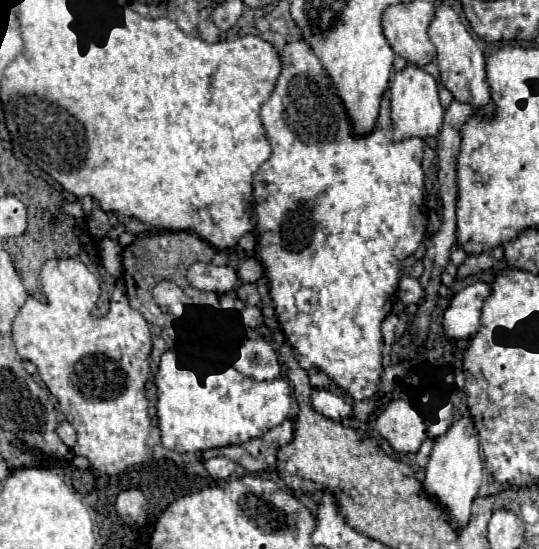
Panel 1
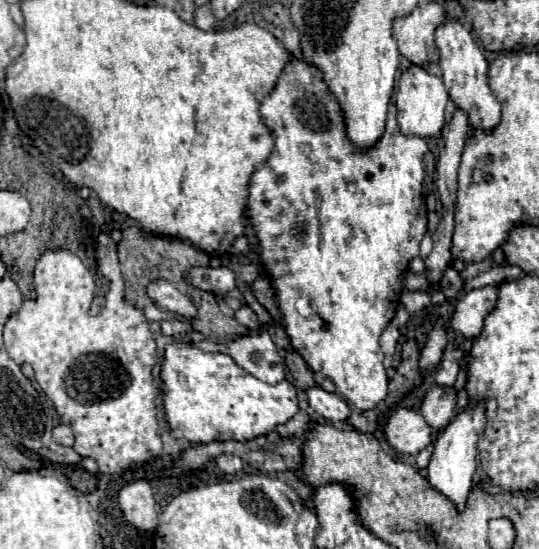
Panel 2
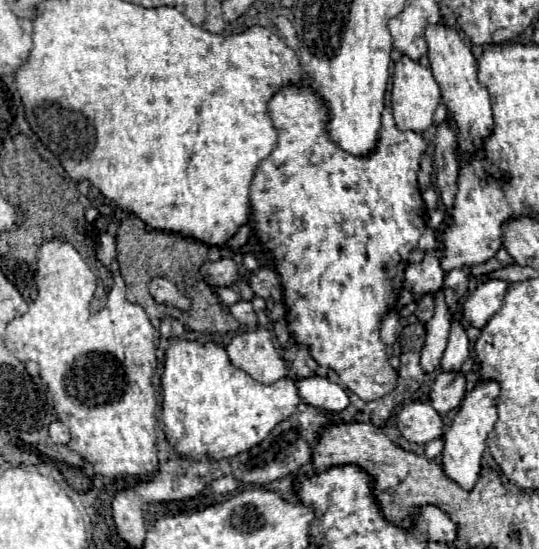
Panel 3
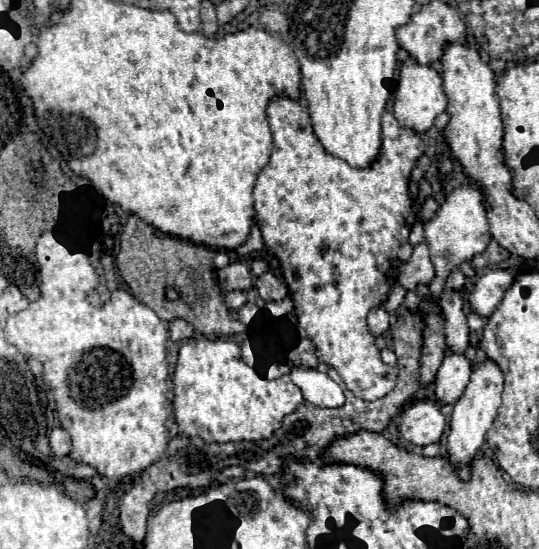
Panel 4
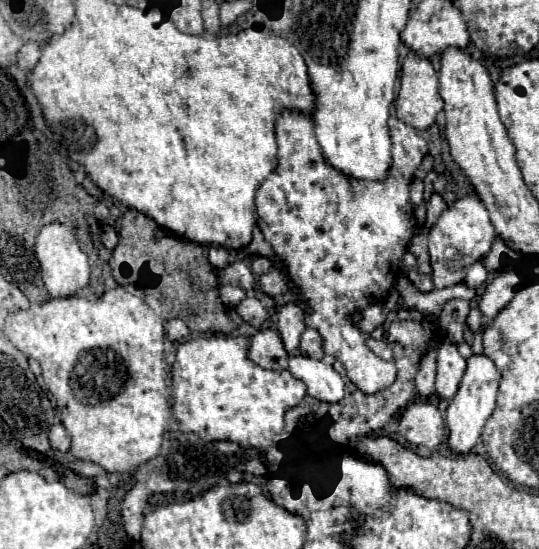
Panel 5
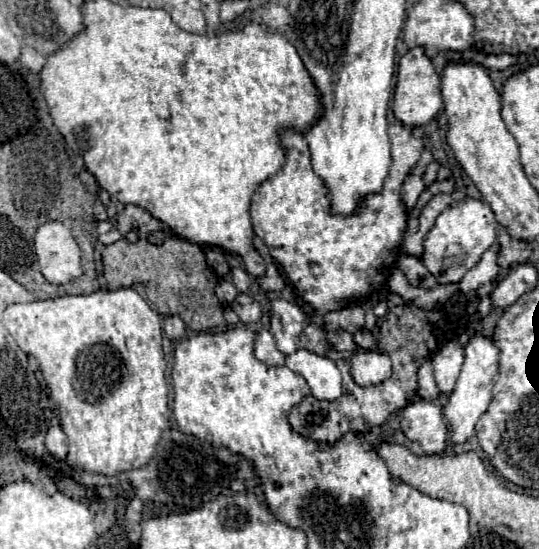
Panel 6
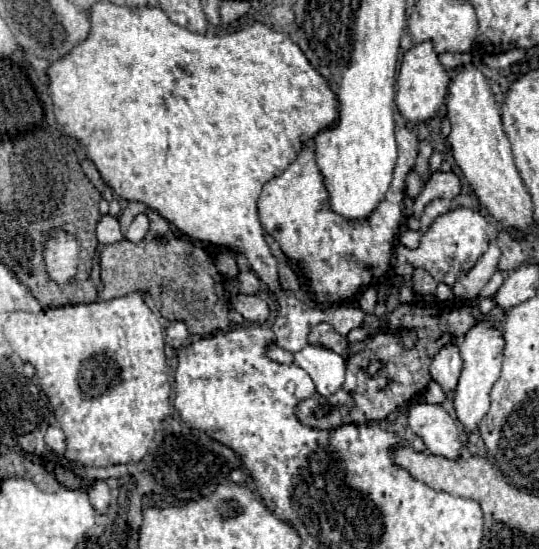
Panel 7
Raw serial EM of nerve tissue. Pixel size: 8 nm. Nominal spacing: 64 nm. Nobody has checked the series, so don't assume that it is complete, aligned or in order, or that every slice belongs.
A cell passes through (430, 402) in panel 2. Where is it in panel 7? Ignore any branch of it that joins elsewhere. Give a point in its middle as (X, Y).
(448, 366)

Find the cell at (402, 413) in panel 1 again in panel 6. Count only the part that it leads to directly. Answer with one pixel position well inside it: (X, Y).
(420, 422)

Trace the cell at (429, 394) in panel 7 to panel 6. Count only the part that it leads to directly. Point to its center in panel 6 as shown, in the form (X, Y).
(429, 390)

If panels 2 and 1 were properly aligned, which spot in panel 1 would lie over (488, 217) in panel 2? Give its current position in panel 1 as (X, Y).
(491, 214)

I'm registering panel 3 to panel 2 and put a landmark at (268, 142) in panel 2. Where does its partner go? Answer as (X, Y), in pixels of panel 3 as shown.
(271, 136)

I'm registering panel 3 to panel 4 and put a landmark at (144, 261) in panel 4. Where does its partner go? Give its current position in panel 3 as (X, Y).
(137, 257)

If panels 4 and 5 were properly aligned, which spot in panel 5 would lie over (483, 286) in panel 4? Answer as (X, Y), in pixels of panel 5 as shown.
(485, 289)

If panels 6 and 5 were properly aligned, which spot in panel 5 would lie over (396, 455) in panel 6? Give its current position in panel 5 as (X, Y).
(399, 453)

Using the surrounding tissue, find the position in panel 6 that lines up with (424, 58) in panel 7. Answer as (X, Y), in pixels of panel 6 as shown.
(422, 59)

